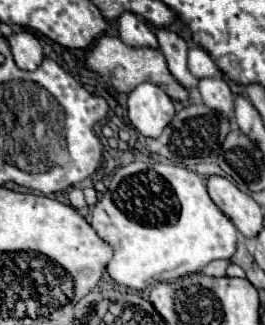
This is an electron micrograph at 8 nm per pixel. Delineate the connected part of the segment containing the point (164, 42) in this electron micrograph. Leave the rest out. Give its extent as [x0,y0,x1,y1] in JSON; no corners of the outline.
[149,25,199,91]

